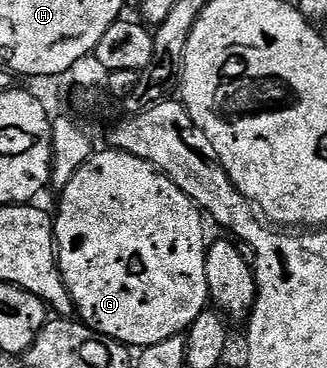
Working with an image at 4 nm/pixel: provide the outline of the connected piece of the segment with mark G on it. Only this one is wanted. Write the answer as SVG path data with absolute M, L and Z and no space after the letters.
M106 148L92 153L90 160L71 177L69 184L62 187L59 198L59 211L54 211L55 248L59 255L59 271L69 288L69 296L75 301L78 317L87 325L93 327L98 334L109 336L113 340L123 343L128 348L142 348L161 344L161 340L169 340L174 334L183 334L188 326L201 316L201 312L208 309L209 291L207 289L207 248L209 237L203 231L205 215L173 180L169 180L156 166L141 160L137 156L127 154L124 150Z

